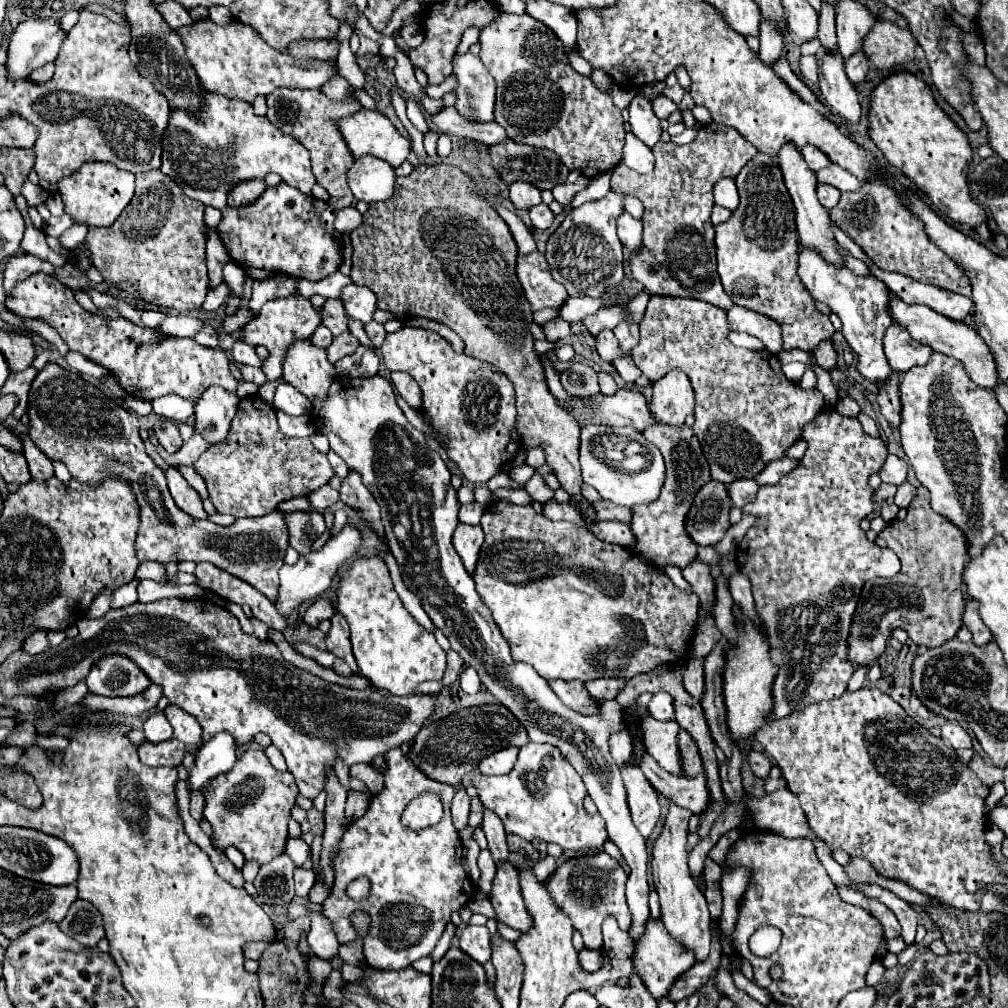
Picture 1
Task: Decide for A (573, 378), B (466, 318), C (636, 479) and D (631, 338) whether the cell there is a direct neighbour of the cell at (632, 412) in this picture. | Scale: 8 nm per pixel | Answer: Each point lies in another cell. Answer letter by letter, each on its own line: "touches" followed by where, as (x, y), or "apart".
A: touches (586, 396)
B: touches (570, 414)
C: touches (613, 425)
D: apart

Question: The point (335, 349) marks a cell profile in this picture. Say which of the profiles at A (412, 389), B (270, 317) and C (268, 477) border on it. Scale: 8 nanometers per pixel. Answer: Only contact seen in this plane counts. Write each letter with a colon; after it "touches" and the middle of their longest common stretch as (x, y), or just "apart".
A: apart
B: apart
C: apart

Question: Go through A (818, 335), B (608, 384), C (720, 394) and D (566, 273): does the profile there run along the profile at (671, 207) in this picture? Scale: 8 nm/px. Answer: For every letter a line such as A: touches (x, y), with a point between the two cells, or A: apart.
A: touches (716, 267)
B: apart
C: touches (692, 298)
D: touches (618, 192)

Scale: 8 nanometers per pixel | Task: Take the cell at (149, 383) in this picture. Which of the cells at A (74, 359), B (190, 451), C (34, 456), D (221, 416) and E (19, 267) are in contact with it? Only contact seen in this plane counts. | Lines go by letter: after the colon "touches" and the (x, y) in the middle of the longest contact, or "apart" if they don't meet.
A: touches (90, 359)
B: apart
C: apart
D: touches (215, 386)
E: touches (29, 276)

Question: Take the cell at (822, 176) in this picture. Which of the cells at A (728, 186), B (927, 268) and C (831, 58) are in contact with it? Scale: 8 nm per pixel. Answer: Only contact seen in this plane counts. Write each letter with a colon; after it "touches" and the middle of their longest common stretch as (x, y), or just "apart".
A: apart
B: touches (853, 190)
C: apart

